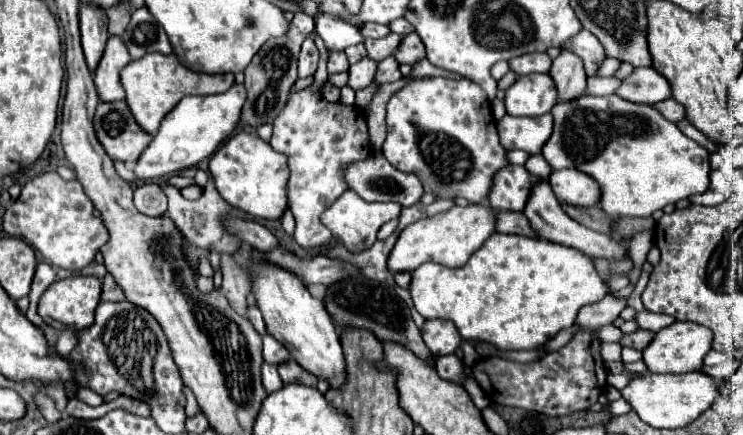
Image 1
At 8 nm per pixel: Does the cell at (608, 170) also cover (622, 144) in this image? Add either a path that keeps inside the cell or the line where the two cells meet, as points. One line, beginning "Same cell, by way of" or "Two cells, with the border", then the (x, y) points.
Same cell, by way of (619, 161)

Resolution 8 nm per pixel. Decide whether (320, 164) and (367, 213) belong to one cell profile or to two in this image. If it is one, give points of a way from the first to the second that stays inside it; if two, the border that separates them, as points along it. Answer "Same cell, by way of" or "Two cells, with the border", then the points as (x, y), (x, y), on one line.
Two cells, with the border (333, 239), (330, 230), (328, 230), (322, 224), (322, 222), (320, 222), (320, 216), (327, 210), (327, 207), (329, 205), (332, 205), (347, 189)

